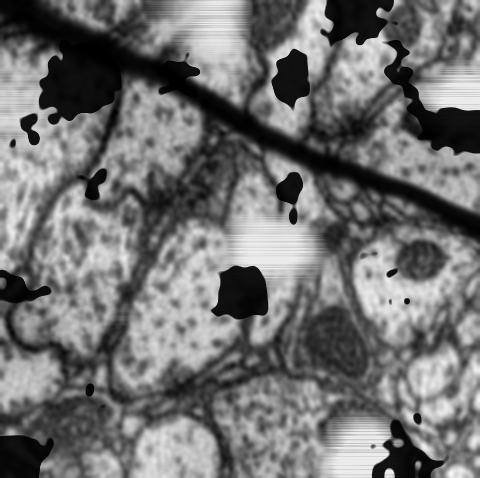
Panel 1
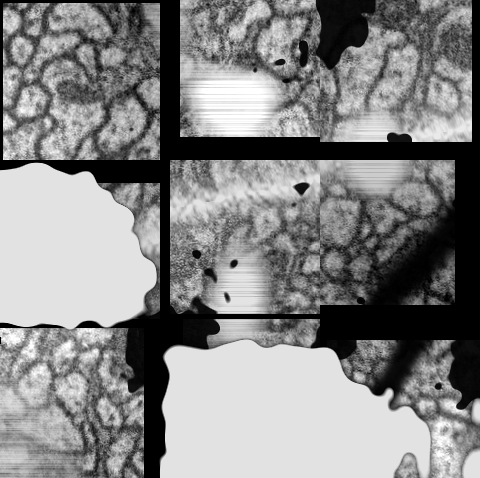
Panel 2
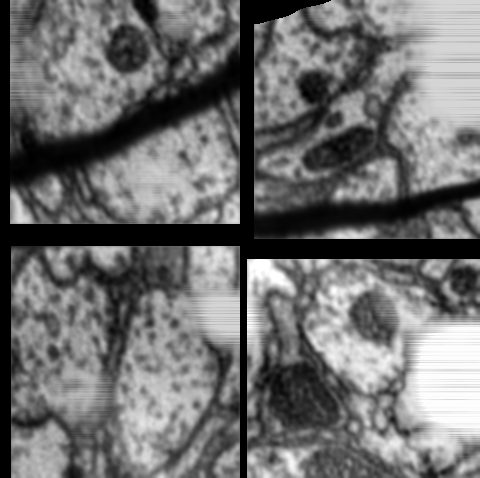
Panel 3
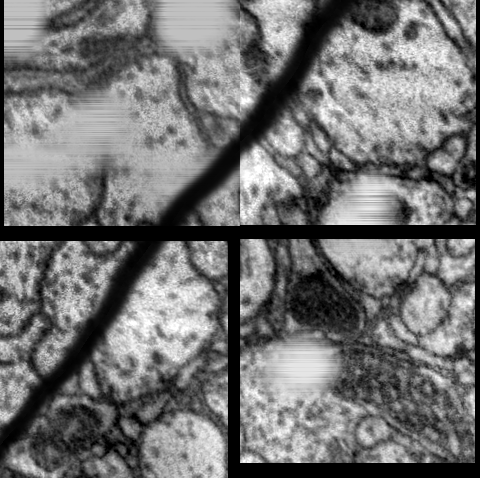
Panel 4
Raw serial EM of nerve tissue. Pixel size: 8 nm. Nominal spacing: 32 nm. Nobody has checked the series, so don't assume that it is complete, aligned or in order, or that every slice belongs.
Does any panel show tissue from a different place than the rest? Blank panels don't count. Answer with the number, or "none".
2

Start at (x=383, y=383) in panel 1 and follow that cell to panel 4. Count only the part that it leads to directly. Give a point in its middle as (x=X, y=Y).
(x=383, y=334)

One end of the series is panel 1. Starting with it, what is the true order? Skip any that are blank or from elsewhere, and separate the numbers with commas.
1, 4, 3

